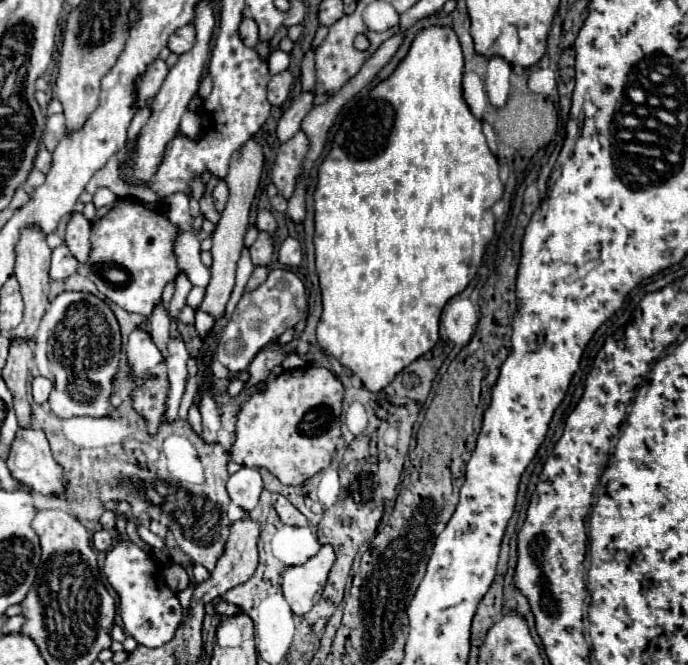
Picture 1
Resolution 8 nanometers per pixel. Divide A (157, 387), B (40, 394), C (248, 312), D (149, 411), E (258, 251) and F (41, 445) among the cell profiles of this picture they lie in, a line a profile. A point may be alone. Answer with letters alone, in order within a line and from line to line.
A D
B
C
E
F

